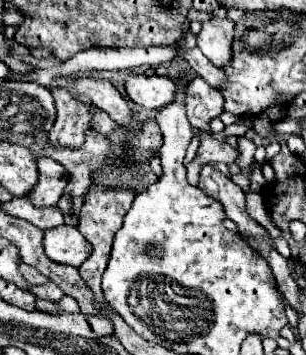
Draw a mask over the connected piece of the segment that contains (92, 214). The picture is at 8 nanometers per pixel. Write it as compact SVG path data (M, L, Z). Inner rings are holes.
M91 183L91 187L85 195L85 203L81 207L77 227L85 235L85 239L93 245L93 251L87 257L87 261L83 261L83 265L79 267L79 273L81 273L83 281L87 281L87 285L91 285L91 291L95 293L95 297L99 297L99 301L105 299L103 289L101 289L101 277L103 277L109 257L111 257L111 243L113 243L113 237L119 231L119 227L123 223L123 215L131 207L133 199L135 199L135 189L111 189L111 187L99 185L99 183Z

